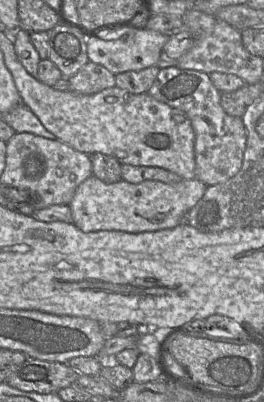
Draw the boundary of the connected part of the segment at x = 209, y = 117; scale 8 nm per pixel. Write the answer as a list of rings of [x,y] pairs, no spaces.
[[[177,66],[161,68],[147,93],[156,100],[183,111],[190,119],[195,133],[195,179],[206,186],[213,186],[227,181],[239,172],[247,132],[240,117],[228,115],[221,107],[221,92],[214,87],[209,74]]]

